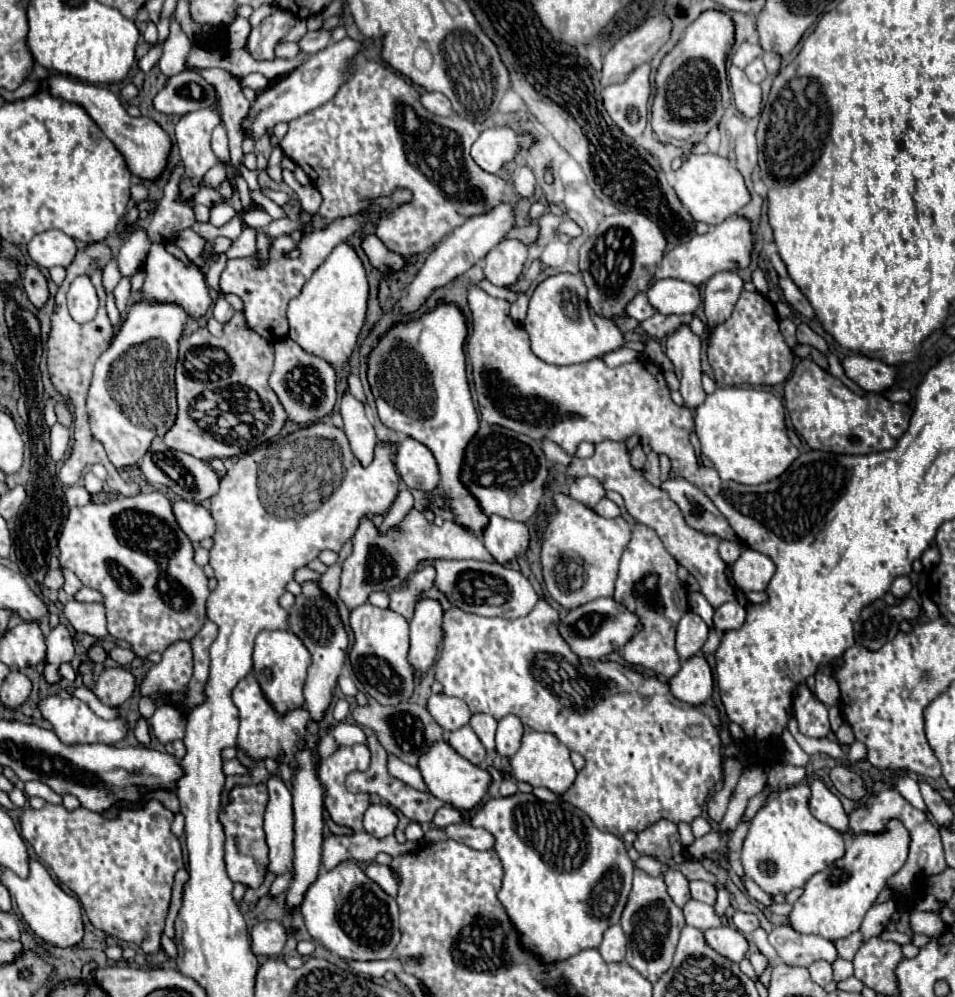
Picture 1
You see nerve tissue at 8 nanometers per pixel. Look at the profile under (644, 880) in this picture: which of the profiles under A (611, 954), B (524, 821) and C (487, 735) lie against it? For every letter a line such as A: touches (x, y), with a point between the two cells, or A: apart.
A: touches (626, 940)
B: touches (628, 895)
C: apart

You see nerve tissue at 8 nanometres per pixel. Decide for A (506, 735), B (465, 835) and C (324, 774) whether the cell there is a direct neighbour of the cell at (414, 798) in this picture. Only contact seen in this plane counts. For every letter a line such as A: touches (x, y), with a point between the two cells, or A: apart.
A: apart
B: apart
C: touches (359, 771)

